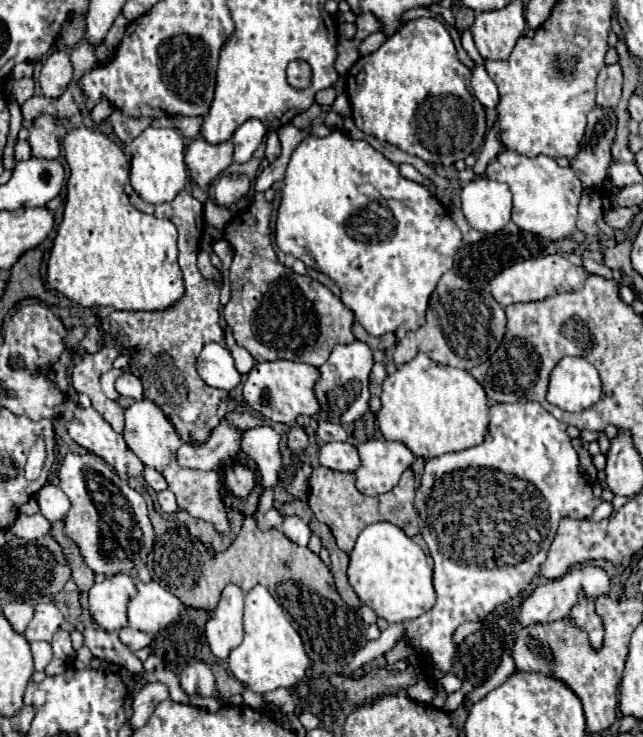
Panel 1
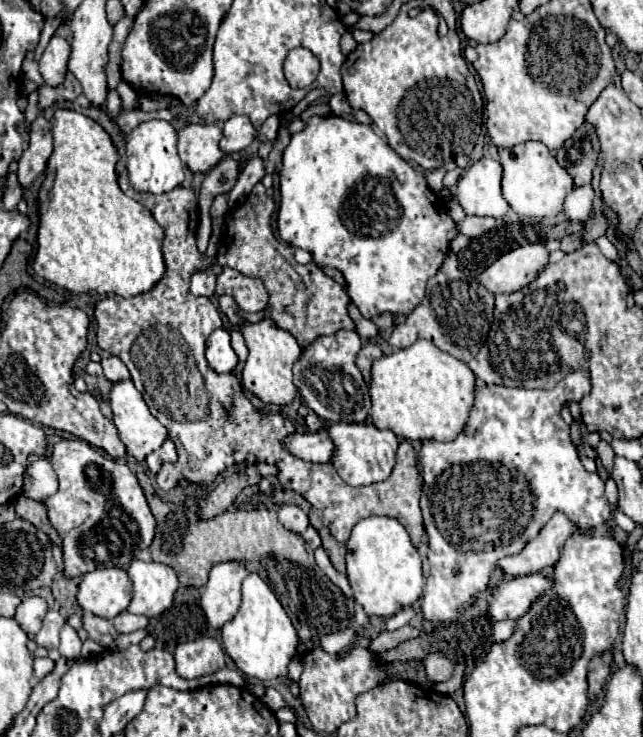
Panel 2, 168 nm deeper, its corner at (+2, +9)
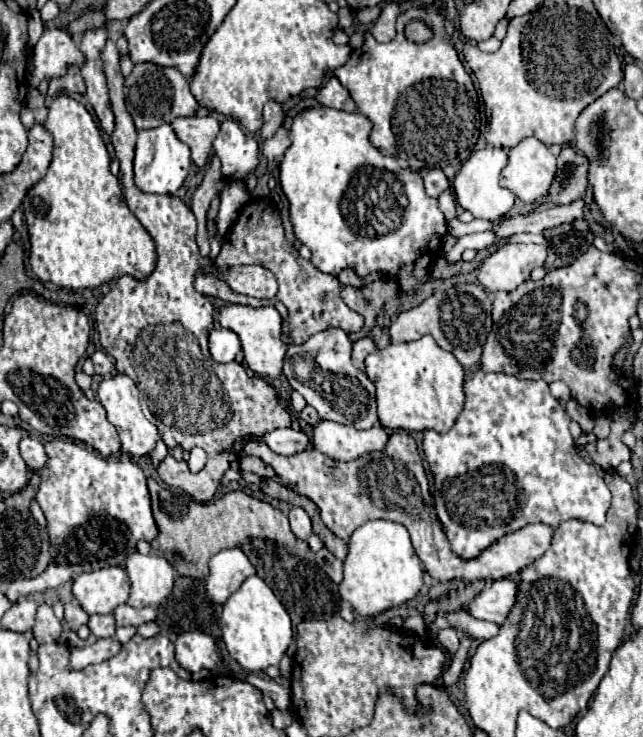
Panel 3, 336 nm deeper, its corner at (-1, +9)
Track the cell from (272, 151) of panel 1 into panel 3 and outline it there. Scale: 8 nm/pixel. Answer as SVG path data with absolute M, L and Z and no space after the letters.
M268 102L264 106L264 126L260 130L260 136L264 140L272 138L274 132L282 126L282 120L284 120L284 114L282 114L282 108L278 102Z

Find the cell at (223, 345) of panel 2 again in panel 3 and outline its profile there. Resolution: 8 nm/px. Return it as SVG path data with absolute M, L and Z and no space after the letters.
M224 328L210 332L210 354L216 362L232 362L240 350L242 346L236 332Z

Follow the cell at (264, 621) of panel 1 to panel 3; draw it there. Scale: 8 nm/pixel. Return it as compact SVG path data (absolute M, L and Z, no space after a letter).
M258 576L246 578L244 584L228 598L220 616L220 630L228 654L248 672L264 672L268 666L278 664L294 640L288 612Z

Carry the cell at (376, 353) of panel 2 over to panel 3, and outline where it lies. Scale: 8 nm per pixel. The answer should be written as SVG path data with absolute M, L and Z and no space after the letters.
M360 338L354 342L354 352L352 352L352 362L358 370L364 370L364 358L368 354L372 354L372 350L376 350L376 344L372 342L372 338Z

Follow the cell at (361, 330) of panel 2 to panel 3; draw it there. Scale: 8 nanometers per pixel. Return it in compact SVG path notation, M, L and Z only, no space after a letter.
M390 277L375 280L370 282L368 286L362 286L362 288L352 288L352 286L344 286L342 288L342 300L354 312L358 312L364 318L362 330L356 332L356 334L350 334L350 338L354 342L370 334L370 330L372 330L372 326L374 326L374 322L378 318L378 312L380 312L382 304L386 300L396 298L397 291L398 284Z

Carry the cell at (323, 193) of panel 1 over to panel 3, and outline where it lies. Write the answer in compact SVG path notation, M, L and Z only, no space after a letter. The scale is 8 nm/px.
M310 108L310 110L304 110L292 122L292 128L290 128L292 144L286 150L282 162L279 164L279 183L282 186L282 192L286 194L286 198L290 202L290 222L294 226L294 234L296 234L296 238L304 246L310 248L310 252L312 252L312 264L318 270L336 276L340 270L352 268L360 278L366 278L366 276L370 276L374 272L386 272L390 278L396 278L398 288L404 294L416 294L428 282L428 272L430 272L428 268L432 264L432 254L434 254L434 260L436 260L436 256L440 252L440 242L444 240L444 236L448 232L446 230L446 218L444 218L444 214L438 208L438 200L430 198L426 194L424 184L422 184L422 176L416 170L402 168L394 156L390 156L390 154L374 148L372 142L370 142L370 130L372 130L372 122L364 114L360 114L360 112L350 112L348 114L348 112L334 110L334 108Z

